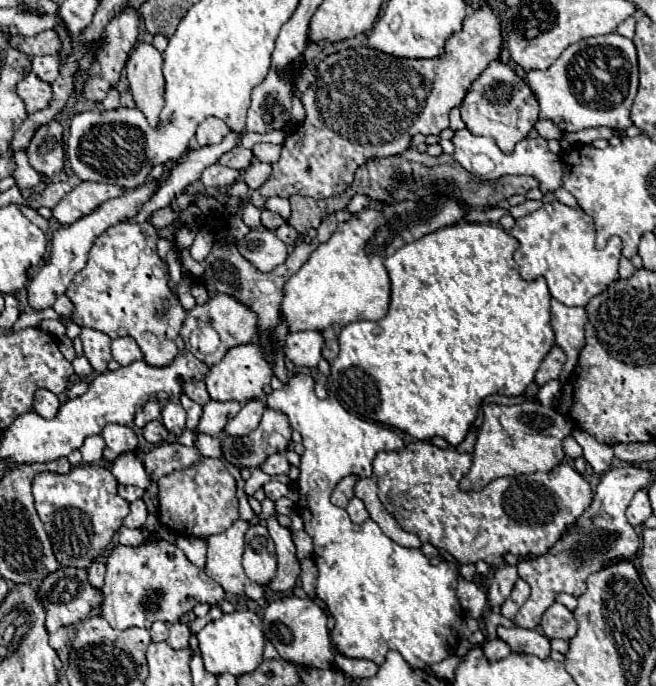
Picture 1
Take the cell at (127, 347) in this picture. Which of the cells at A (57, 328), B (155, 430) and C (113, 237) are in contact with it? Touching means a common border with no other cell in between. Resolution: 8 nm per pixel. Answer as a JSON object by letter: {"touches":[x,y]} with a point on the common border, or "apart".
{"A":"apart","B":"apart","C":{"touches":[135,341]}}

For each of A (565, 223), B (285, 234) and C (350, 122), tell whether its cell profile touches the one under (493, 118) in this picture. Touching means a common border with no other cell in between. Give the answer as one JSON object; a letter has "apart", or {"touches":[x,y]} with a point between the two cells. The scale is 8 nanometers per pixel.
{"A":"apart","B":"apart","C":{"touches":[475,79]}}

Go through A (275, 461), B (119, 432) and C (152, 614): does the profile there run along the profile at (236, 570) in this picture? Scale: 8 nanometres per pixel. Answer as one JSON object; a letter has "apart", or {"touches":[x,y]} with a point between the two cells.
{"A":"apart","B":"apart","C":{"touches":[215,581]}}

